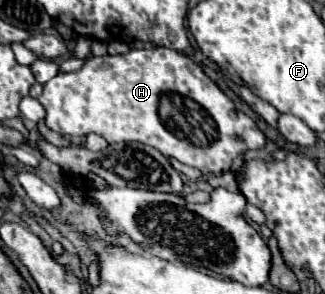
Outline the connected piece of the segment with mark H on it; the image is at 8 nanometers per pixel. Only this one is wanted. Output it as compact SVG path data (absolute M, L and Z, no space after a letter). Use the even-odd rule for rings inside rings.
M168 47L132 49L124 55L90 57L80 71L58 73L50 79L38 101L46 109L46 125L60 135L96 133L108 143L140 141L158 149L164 157L174 157L184 165L200 169L202 175L228 171L232 159L248 149L264 149L268 141L254 119L238 111L224 91L210 77L206 77L190 57Z

